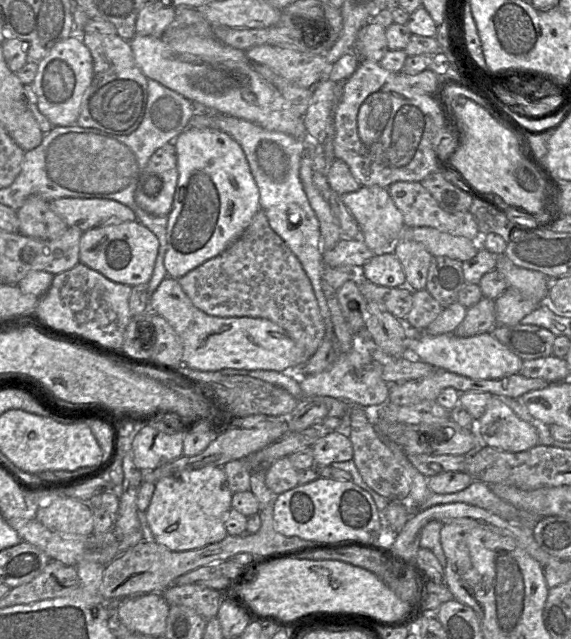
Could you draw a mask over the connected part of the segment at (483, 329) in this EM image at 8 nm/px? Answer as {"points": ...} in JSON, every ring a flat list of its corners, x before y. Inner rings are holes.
{"points":[[483,297,477,304,467,309,464,320,453,334,471,337,488,333,495,325,495,300]]}

